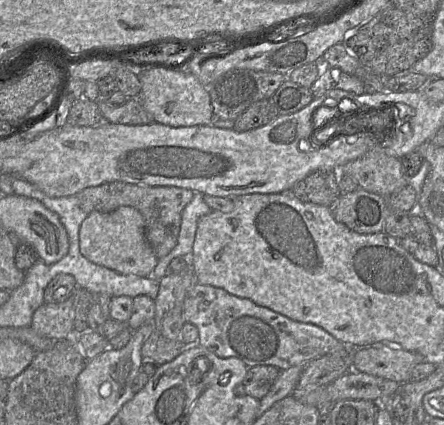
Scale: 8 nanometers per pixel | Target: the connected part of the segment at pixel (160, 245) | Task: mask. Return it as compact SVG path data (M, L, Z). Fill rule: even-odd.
M108 182L88 187L76 194L81 209L89 214L93 211L112 212L121 206L137 209L145 226L145 237L157 258L163 258L176 246L181 227L181 214L185 206L193 199L194 192L172 186L148 186L124 182Z

